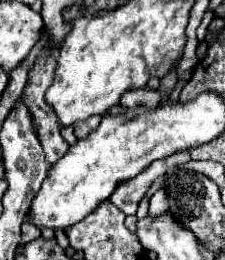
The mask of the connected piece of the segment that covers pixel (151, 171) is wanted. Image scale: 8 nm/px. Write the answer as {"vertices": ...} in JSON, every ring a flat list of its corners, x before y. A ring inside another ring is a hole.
{"vertices":[[177,152,177,154,171,154,167,158,161,158,161,160,155,160,151,166,147,166,141,174,137,174,135,178,131,180,125,180,121,182,113,194,111,194,111,202,123,210,125,214,135,214,137,212,137,206,141,202,141,198,145,196,145,192,149,190,149,186,153,184,153,180,169,170,175,170,177,164,183,164,191,160,187,152]]}

